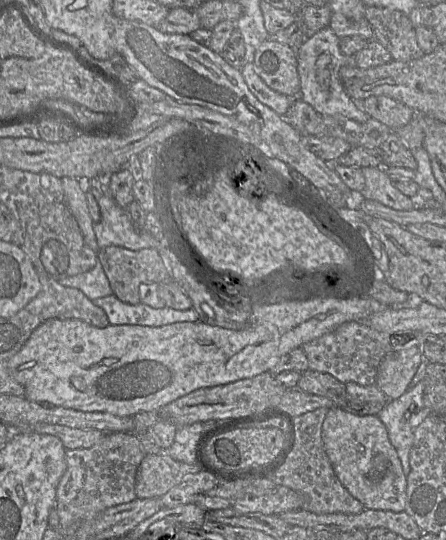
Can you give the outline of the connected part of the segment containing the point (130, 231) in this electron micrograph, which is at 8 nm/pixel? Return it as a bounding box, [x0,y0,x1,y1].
[78,178,150,250]

